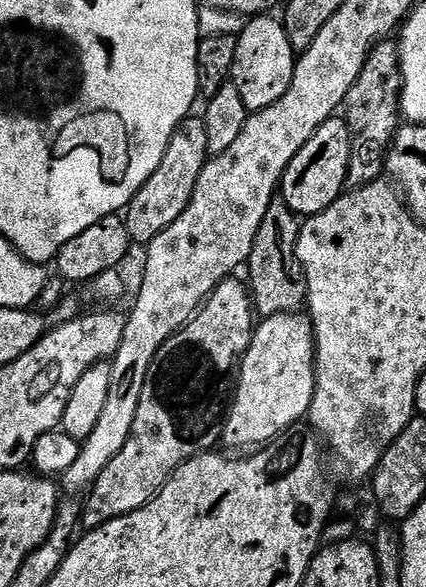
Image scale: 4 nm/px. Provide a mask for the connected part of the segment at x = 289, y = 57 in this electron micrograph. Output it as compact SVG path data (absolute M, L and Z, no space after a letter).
M253 17L236 36L237 48L234 51L231 70L231 86L241 94L246 112L261 113L266 107L281 99L291 85L295 70L295 52L289 32L273 17Z

